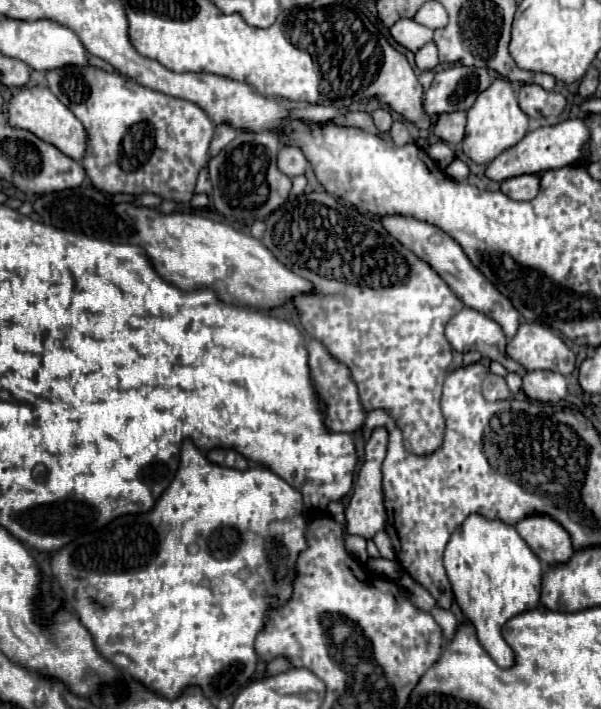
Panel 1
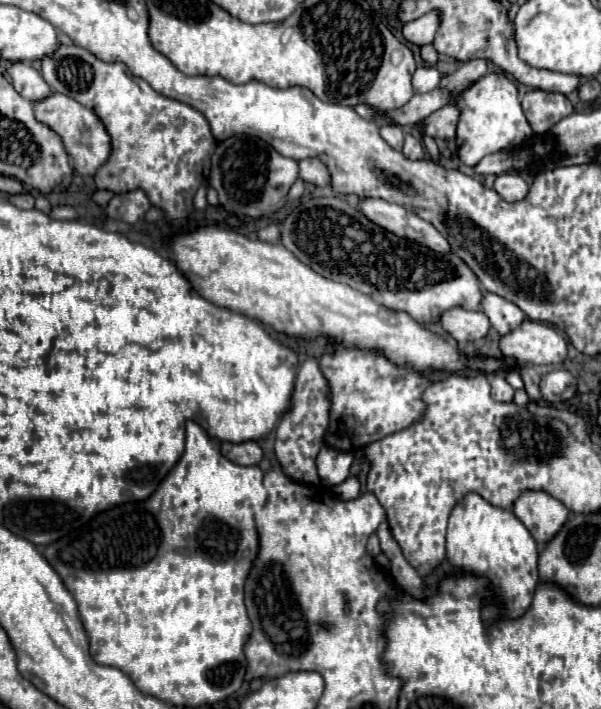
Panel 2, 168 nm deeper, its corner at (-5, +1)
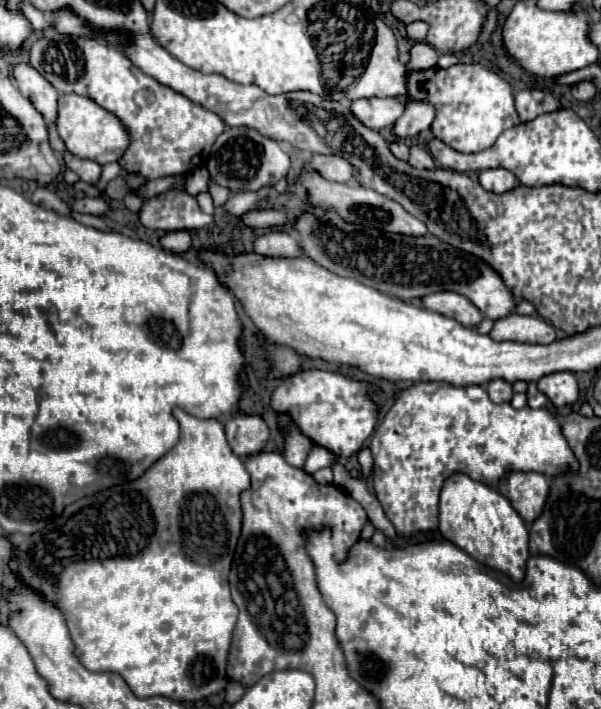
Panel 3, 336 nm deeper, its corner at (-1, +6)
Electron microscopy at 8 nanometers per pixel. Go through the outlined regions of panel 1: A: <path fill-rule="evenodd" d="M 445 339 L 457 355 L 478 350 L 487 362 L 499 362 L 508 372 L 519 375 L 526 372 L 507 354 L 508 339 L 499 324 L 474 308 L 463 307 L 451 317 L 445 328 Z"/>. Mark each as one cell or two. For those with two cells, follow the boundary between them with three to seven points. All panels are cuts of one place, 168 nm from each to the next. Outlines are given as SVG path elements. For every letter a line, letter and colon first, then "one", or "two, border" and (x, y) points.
A: one

